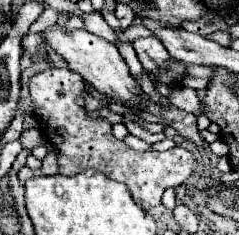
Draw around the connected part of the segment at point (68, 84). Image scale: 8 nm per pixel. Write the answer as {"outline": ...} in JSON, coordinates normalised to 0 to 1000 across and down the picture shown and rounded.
{"outline":[[[209,289],[184,298],[151,323],[126,332],[126,409],[142,434],[142,477],[184,511],[192,528],[192,579],[209,596],[209,613],[234,621],[243,647],[243,706],[251,706],[251,740],[268,749],[310,749],[351,732],[360,715],[393,715],[427,740],[444,740],[469,766],[519,774],[544,809],[544,834],[561,843],[561,860],[586,877],[661,877],[678,851],[678,826],[695,800],[736,800],[753,791],[820,715],[820,672],[778,638],[778,630],[711,630],[695,647],[644,647],[644,638],[611,638],[611,647],[561,647],[552,630],[536,630],[519,604],[485,596],[469,570],[469,528],[444,502],[368,502],[351,485],[351,460],[335,460],[318,443],[318,417],[343,417],[351,400],[351,340],[335,315],[285,298],[285,289]]]}

